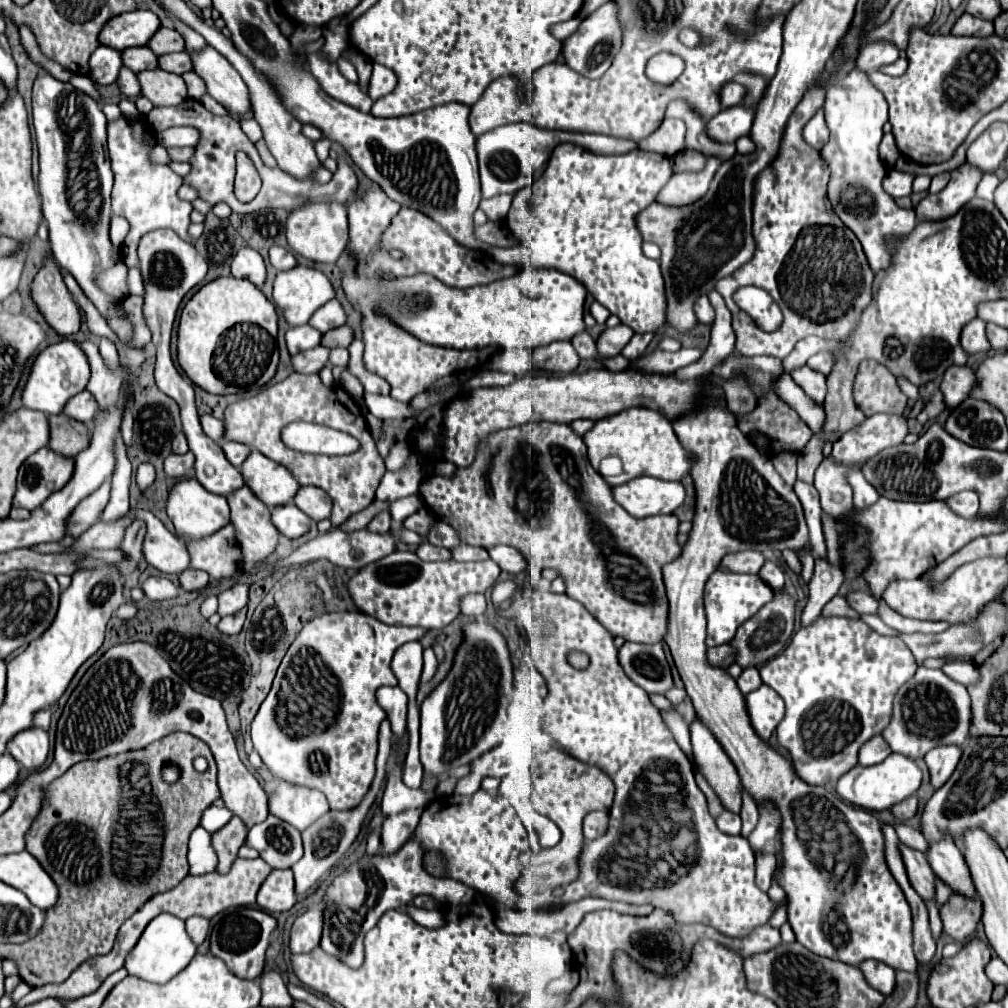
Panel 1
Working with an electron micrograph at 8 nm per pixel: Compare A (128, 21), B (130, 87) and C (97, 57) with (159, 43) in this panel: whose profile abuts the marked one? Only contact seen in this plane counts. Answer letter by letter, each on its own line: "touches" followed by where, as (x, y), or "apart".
A: touches (151, 35)
B: apart
C: apart

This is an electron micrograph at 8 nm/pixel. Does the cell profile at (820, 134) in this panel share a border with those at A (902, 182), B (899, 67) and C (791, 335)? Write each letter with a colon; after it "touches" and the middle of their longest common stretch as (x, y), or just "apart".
A: apart
B: apart
C: touches (803, 129)

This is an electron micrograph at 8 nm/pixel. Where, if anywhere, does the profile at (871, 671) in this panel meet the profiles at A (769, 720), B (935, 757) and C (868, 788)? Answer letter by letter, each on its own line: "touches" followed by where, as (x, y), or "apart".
A: touches (781, 698)
B: apart
C: touches (844, 774)

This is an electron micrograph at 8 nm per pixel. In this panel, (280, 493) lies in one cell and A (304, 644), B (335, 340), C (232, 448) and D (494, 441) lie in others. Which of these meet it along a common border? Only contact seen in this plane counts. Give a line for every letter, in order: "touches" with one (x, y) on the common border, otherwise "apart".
A: apart
B: apart
C: touches (246, 458)
D: apart

